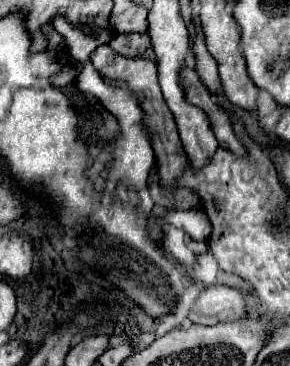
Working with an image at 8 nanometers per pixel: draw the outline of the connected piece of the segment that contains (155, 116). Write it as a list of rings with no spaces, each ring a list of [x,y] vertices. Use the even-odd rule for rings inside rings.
[[[98,46],[90,54],[90,62],[94,64],[94,68],[102,76],[106,76],[110,80],[116,80],[120,84],[126,84],[138,96],[140,108],[144,112],[144,124],[146,124],[148,134],[152,136],[150,138],[152,140],[152,148],[154,148],[154,154],[156,154],[158,164],[160,164],[160,184],[166,186],[166,188],[172,188],[174,182],[176,182],[176,178],[184,170],[184,156],[182,156],[184,150],[182,150],[182,142],[178,138],[178,130],[176,130],[176,124],[174,124],[174,116],[172,116],[170,108],[166,106],[166,102],[162,98],[162,92],[160,92],[156,62],[144,59],[143,57],[137,57],[137,60],[128,60],[122,54],[114,52],[110,46]]]

